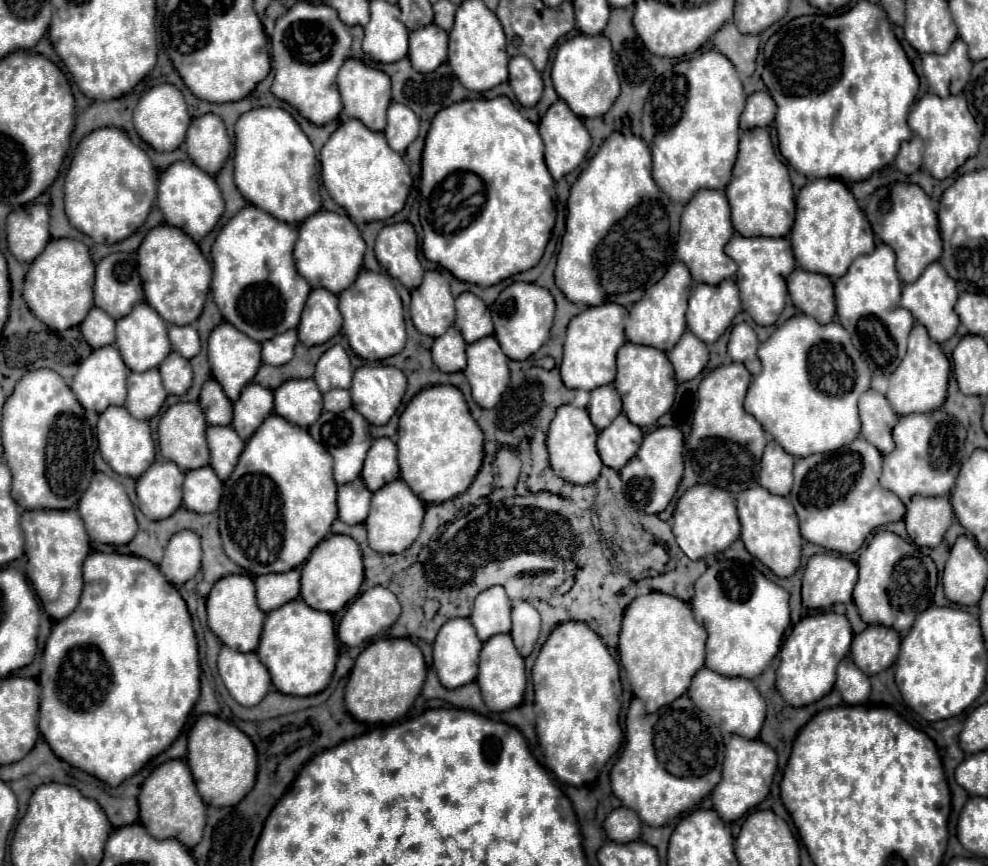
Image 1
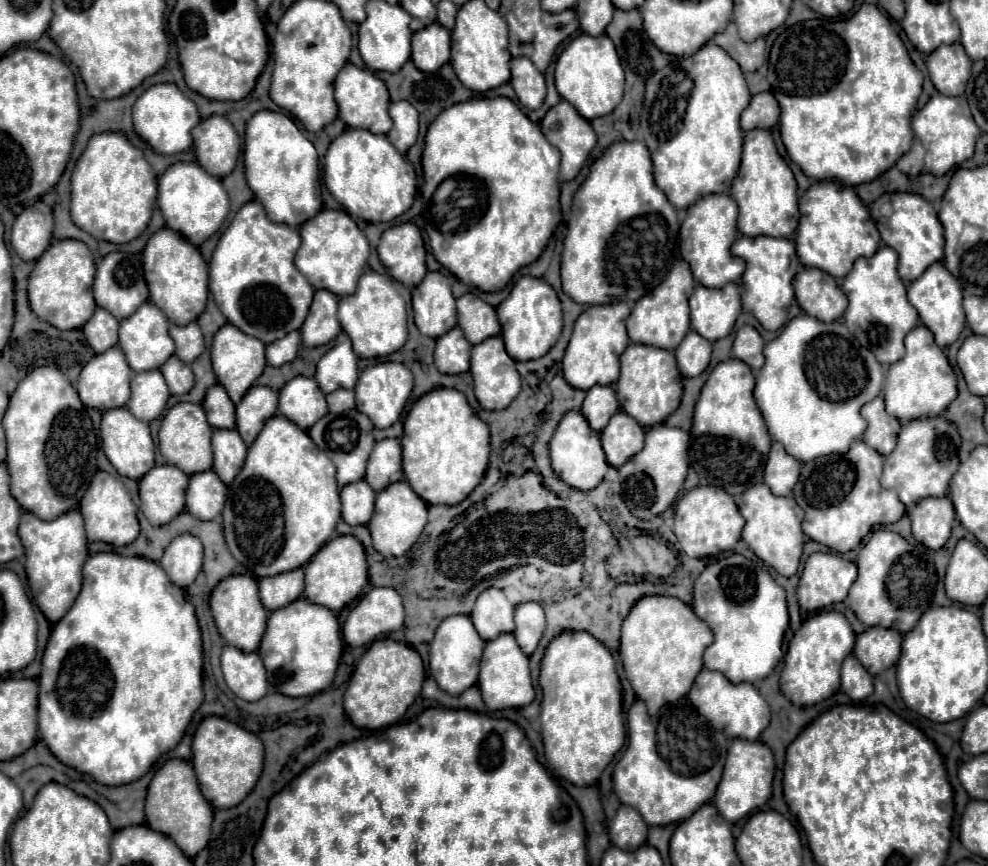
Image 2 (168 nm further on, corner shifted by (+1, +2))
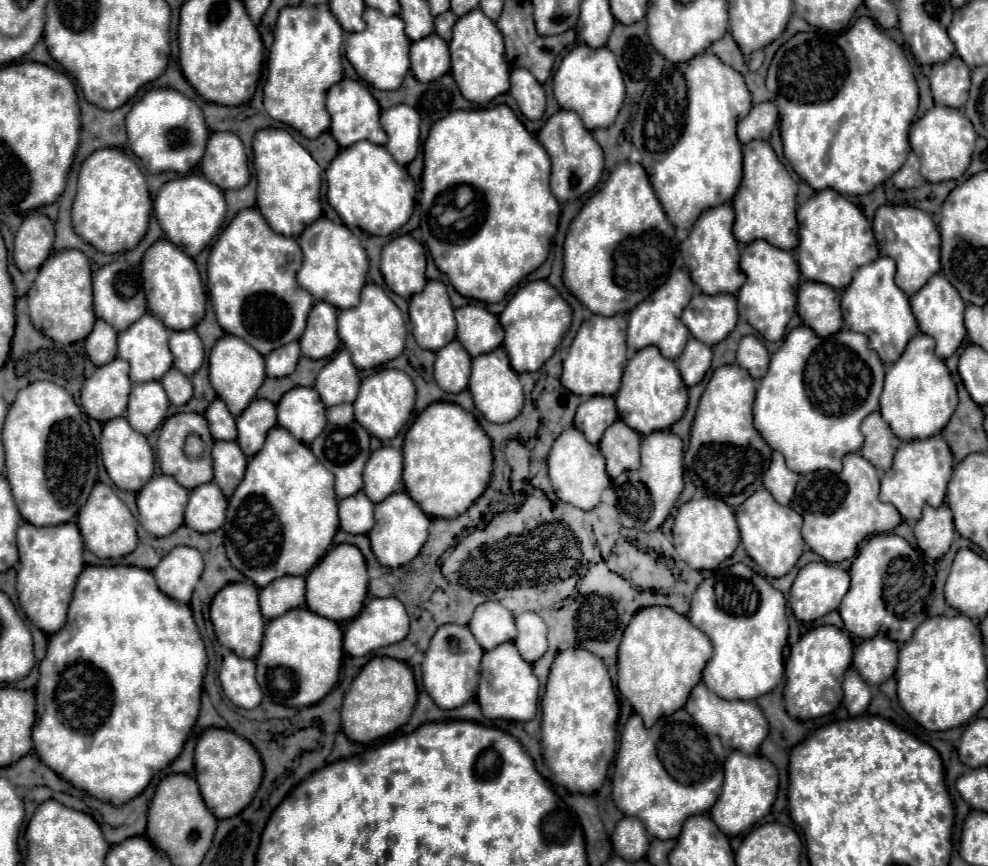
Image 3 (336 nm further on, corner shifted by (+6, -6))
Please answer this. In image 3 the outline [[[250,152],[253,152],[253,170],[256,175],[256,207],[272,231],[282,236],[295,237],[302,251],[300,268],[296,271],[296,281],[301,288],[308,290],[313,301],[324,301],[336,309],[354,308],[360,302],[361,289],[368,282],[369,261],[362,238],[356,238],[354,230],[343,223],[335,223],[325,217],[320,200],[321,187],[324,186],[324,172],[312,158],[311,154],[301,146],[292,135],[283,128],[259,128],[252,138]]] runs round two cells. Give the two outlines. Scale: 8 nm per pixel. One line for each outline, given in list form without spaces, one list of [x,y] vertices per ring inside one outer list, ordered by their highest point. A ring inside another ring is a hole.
[[[259,128],[252,138],[253,170],[256,175],[256,207],[276,234],[299,237],[306,227],[318,220],[322,212],[321,187],[324,172],[292,135],[283,128]]]
[[[321,215],[296,238],[303,255],[301,266],[296,271],[296,281],[312,294],[314,302],[328,302],[339,310],[359,304],[361,289],[368,282],[369,261],[362,238],[358,240],[352,233],[356,232],[343,223],[337,224]]]

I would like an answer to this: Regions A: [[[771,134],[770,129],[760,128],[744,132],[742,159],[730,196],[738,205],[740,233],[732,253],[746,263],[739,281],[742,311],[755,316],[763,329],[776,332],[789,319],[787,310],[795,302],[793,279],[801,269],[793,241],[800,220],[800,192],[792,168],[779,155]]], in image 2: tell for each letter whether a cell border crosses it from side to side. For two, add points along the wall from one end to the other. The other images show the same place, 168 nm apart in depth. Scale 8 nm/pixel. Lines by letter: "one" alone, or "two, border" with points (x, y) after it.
A: two, border (740, 235), (753, 236), (764, 234), (792, 239)

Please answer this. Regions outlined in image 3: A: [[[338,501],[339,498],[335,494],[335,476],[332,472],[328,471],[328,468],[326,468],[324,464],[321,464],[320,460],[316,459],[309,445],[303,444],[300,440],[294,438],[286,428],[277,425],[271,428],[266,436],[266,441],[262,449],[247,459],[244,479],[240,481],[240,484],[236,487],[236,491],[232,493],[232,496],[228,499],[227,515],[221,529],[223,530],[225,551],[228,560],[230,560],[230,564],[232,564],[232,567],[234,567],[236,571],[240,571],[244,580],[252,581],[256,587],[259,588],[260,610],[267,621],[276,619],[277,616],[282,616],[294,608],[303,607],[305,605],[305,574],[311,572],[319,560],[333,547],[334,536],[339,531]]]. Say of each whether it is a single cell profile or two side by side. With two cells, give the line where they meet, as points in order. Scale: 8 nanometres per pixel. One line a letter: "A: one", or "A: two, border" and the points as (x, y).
A: two, border (304, 577), (301, 575), (282, 575), (259, 589)

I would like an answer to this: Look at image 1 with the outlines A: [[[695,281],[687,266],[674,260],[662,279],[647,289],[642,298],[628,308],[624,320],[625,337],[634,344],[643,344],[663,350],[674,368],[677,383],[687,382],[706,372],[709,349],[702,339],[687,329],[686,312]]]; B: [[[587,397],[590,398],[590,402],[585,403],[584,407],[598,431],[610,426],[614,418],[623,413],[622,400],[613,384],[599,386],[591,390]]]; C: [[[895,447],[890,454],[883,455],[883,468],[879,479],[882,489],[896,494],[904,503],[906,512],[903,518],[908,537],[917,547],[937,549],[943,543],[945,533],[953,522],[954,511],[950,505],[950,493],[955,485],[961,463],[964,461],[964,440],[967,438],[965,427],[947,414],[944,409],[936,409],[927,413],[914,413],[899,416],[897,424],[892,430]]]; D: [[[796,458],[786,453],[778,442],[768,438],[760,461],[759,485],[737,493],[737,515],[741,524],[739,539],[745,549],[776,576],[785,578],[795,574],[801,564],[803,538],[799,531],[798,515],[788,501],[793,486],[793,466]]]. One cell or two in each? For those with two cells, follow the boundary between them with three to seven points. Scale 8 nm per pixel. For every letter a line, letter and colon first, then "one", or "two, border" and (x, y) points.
A: two, border (687, 329), (677, 341), (667, 353)
B: one
C: two, border (948, 496), (915, 494), (906, 505)
D: two, border (758, 485), (772, 493), (786, 497)

